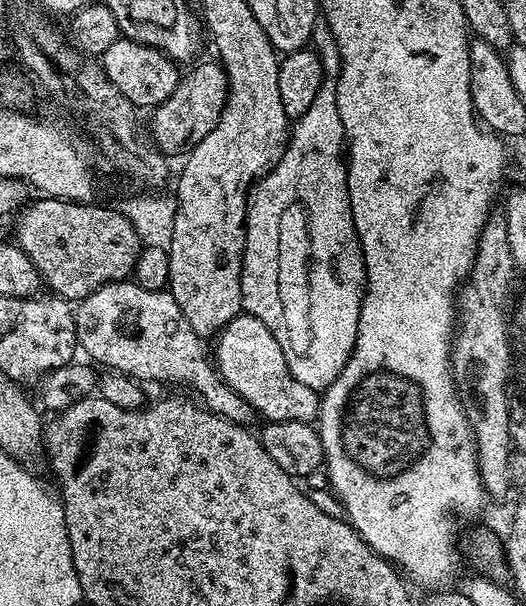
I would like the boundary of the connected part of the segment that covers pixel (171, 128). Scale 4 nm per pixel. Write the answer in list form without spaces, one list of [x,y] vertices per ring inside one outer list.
[[[218,62],[212,64],[197,63],[192,73],[181,75],[180,85],[166,102],[162,102],[151,113],[151,127],[154,129],[154,140],[157,145],[172,144],[179,154],[184,154],[192,145],[202,142],[214,126],[218,126],[222,110],[228,101],[228,75]]]

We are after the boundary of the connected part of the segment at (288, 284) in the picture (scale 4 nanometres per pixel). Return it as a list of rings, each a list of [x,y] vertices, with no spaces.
[[[320,22],[312,31],[310,44],[320,55],[324,81],[310,110],[291,125],[282,158],[251,193],[248,222],[244,226],[240,285],[243,311],[266,322],[270,334],[278,338],[278,346],[282,346],[288,356],[290,374],[294,374],[302,386],[323,390],[338,378],[356,345],[365,278],[364,255],[350,214],[346,141],[336,101],[336,79],[340,77],[338,42],[334,42],[334,34],[330,34],[327,24]]]

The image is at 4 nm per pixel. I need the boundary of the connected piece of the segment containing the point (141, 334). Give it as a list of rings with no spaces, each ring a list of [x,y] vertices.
[[[131,279],[113,280],[112,283],[94,290],[86,299],[79,301],[74,311],[76,313],[76,343],[82,352],[89,356],[85,356],[89,361],[97,365],[105,364],[103,366],[105,369],[120,372],[123,376],[130,376],[141,382],[157,380],[160,384],[172,384],[177,380],[178,383],[193,388],[197,392],[195,395],[202,401],[203,407],[222,418],[245,426],[252,426],[252,423],[258,420],[258,413],[250,406],[250,402],[246,402],[242,394],[238,394],[220,377],[215,363],[210,359],[209,349],[208,352],[204,349],[205,341],[196,333],[194,326],[186,322],[186,314],[182,314],[171,292],[146,290]]]

